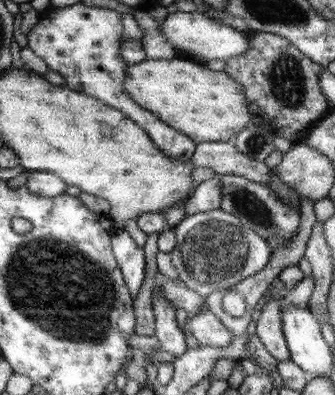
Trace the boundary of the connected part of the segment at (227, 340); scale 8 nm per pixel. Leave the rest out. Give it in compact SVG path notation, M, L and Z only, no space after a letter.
M208 309L189 317L182 332L192 334L199 345L211 346L217 350L229 348L233 342L233 332L216 318Z

